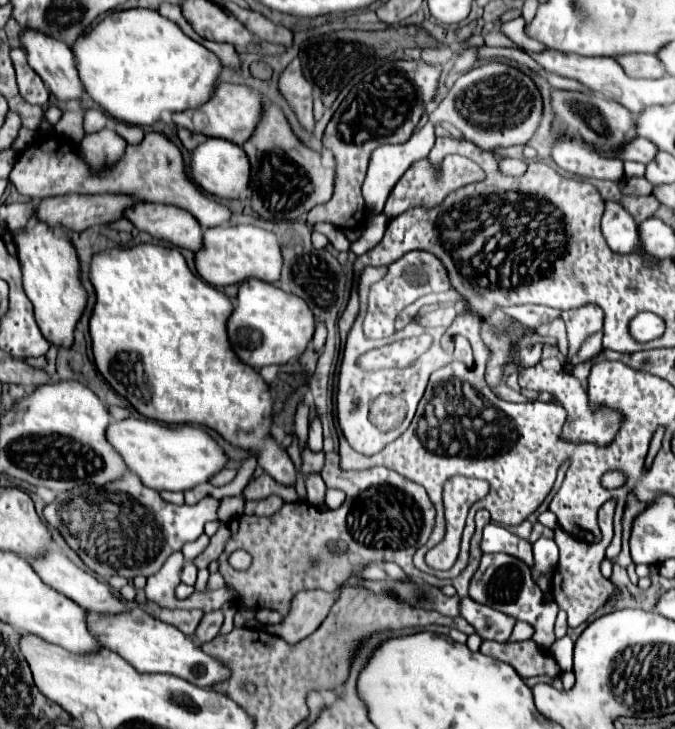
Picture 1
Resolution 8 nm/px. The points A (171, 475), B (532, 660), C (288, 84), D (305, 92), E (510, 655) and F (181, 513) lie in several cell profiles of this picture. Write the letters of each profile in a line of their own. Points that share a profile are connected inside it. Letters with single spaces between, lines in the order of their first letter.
A
B E
C D
F

